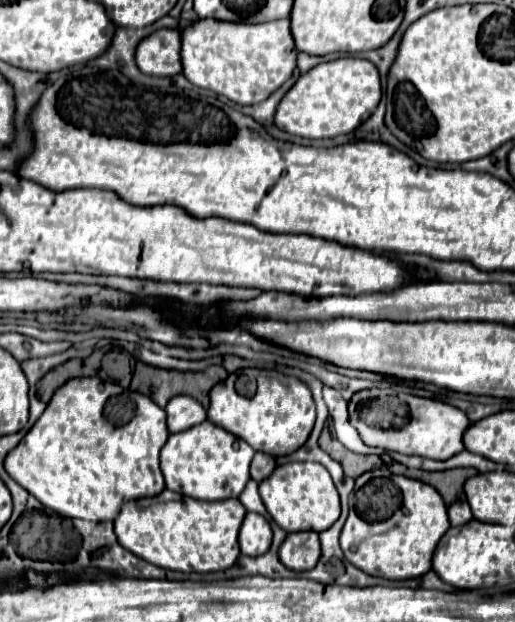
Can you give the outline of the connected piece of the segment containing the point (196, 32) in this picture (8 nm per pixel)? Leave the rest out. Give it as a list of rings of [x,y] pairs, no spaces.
[[[199,19],[181,31],[181,61],[183,75],[193,85],[225,95],[239,105],[255,105],[271,97],[293,75],[297,49],[289,19],[259,25]]]

